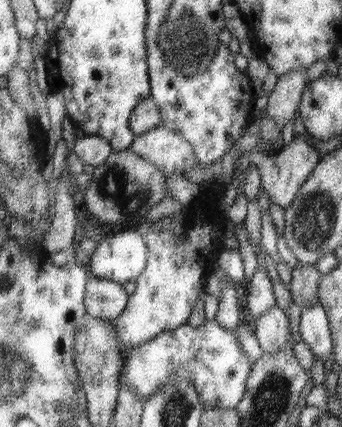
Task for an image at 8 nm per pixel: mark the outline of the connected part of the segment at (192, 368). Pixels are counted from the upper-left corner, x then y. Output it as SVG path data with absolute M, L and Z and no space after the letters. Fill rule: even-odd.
M217 319L207 321L201 327L190 324L177 330L163 333L149 343L143 343L135 349L124 349L125 367L122 384L137 390L143 401L169 382L173 374L181 374L193 380L195 388L211 408L236 408L247 391L247 381L251 377L252 361L247 358L239 344L235 330L227 330Z

